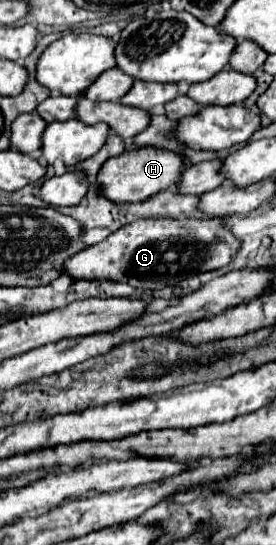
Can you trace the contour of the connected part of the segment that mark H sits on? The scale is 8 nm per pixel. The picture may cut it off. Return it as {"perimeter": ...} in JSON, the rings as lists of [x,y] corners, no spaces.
{"perimeter":[[[133,149],[133,151],[123,151],[119,157],[111,157],[105,161],[105,167],[101,167],[101,171],[97,173],[97,183],[101,187],[101,193],[113,201],[113,203],[137,203],[137,201],[145,201],[151,195],[159,193],[159,191],[167,191],[167,187],[171,189],[179,179],[181,179],[181,171],[183,171],[183,157],[173,153],[173,151],[165,151],[165,149]]]}

